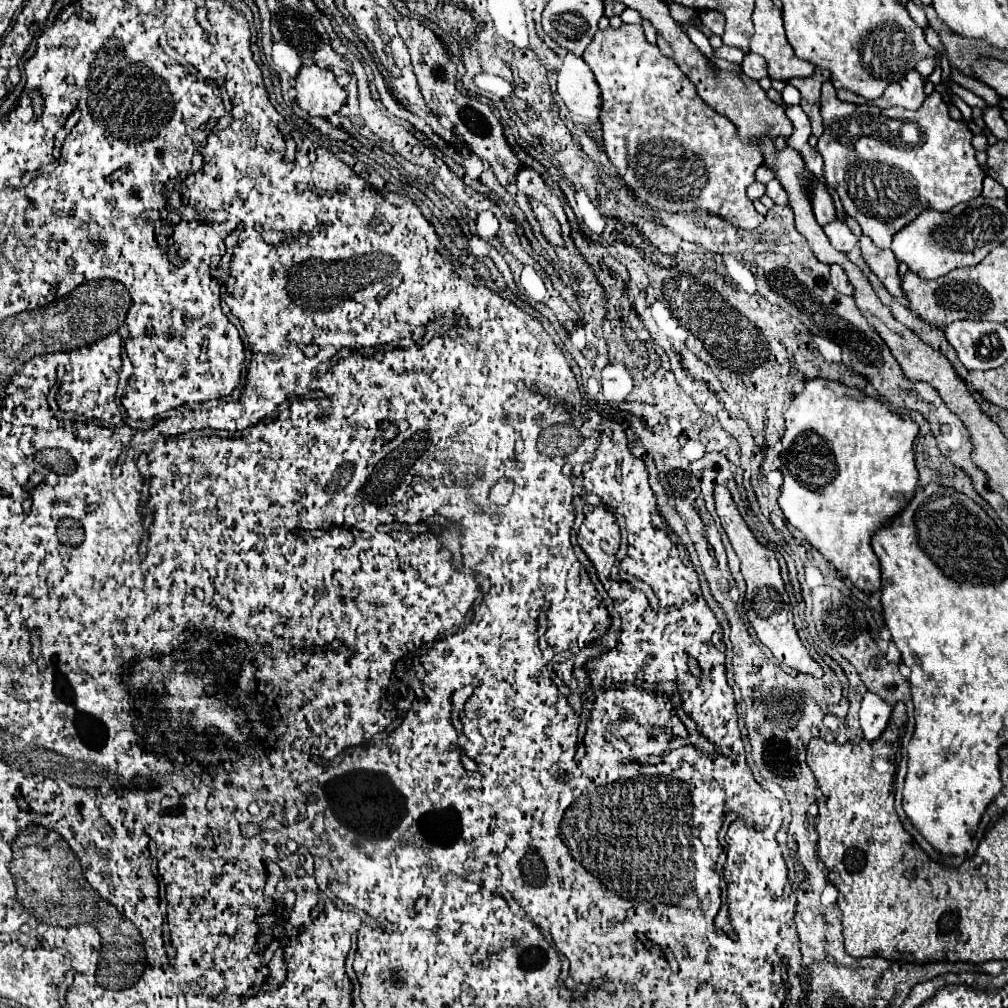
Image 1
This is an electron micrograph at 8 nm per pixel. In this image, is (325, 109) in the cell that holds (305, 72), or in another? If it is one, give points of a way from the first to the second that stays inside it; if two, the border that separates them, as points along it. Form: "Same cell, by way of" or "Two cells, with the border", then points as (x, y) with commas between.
Same cell, by way of (323, 110)

